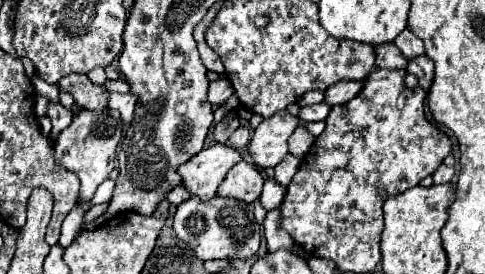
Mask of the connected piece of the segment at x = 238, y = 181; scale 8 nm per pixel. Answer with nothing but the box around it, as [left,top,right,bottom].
[217,161,265,203]

